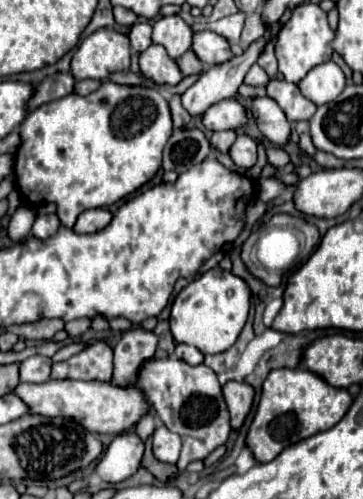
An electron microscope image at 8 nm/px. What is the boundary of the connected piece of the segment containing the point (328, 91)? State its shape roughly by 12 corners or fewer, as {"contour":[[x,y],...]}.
{"contour":[[316,65],[300,83],[316,105],[334,101],[346,87],[342,69]]}

